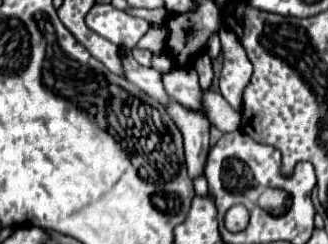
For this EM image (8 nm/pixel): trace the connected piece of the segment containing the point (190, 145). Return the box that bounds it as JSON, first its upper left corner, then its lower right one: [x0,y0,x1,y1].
[165,100,211,178]

